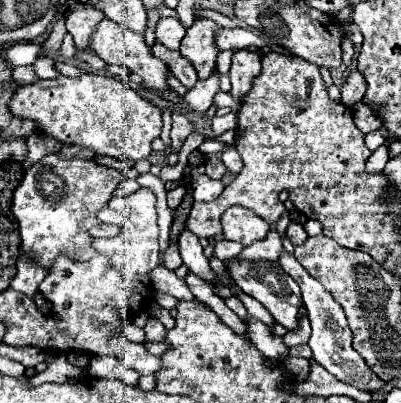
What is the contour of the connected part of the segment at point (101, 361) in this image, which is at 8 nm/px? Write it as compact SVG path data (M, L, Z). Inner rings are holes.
M93 356L87 372L93 378L111 378L111 380L117 378L127 386L139 384L139 374L133 368L125 366L119 358L113 358L113 356Z

